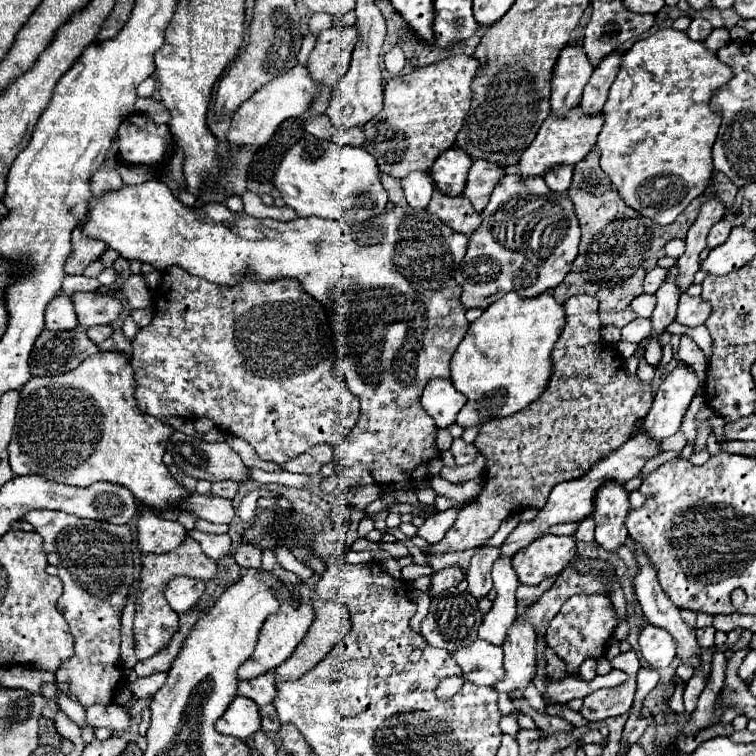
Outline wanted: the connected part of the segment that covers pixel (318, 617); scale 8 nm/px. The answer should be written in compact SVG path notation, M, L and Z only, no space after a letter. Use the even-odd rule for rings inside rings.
M317 599L313 602L313 611L315 611L315 619L309 627L309 631L305 633L303 641L299 643L299 647L295 649L295 653L283 661L283 665L279 665L275 669L277 679L281 681L297 681L299 677L303 677L307 671L311 671L341 639L347 637L347 633L351 631L353 623L351 623L351 615L345 603L333 603L333 601L325 601L325 599Z

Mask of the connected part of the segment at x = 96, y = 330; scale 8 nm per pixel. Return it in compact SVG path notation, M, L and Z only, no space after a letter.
M91 327L91 329L87 329L87 337L91 339L91 341L95 341L95 345L99 345L101 341L105 341L107 337L111 337L111 333L113 333L113 329L111 327Z

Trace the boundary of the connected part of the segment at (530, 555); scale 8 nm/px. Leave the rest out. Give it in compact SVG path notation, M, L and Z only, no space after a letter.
M545 535L513 557L519 583L539 585L543 579L559 575L575 557L575 539Z

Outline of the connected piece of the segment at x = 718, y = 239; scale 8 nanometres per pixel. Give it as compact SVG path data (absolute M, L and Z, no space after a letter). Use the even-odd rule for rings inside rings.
M727 219L717 221L717 223L711 227L709 235L707 235L707 247L709 247L709 249L713 249L713 247L721 245L721 243L727 239L727 235L729 235L729 231L731 231L731 229L733 229L733 225L731 225Z

